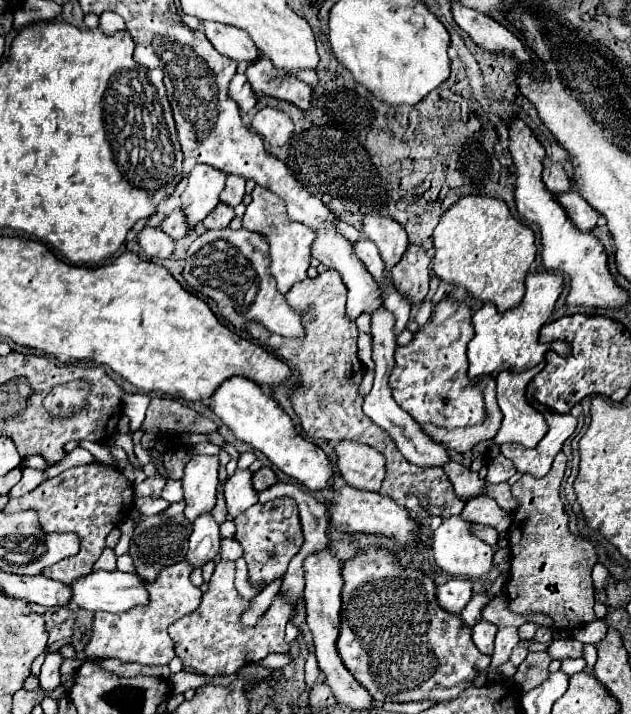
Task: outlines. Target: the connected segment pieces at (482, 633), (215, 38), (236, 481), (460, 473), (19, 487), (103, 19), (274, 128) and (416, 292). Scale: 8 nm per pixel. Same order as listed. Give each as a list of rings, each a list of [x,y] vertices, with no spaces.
[[[479,621],[479,623],[473,627],[473,643],[477,645],[477,649],[479,649],[481,653],[491,655],[495,633],[497,633],[497,627],[495,627],[493,623],[487,623],[487,621]]]
[[[205,21],[203,31],[221,55],[227,55],[243,65],[259,59],[259,49],[255,47],[253,39],[245,31],[239,31],[237,27],[231,25],[213,23],[213,21]]]
[[[237,469],[225,483],[225,499],[231,517],[241,515],[243,511],[247,511],[251,505],[257,503],[259,493],[253,489],[251,477],[253,473],[249,469]]]
[[[451,461],[451,463],[447,463],[447,467],[443,467],[443,471],[459,497],[477,497],[483,493],[485,481],[481,481],[477,477],[477,473],[473,473],[469,467],[465,467],[457,461]]]
[[[29,467],[29,469],[25,469],[21,481],[11,489],[9,497],[21,497],[21,495],[33,491],[35,487],[39,487],[45,479],[47,479],[47,477],[45,477],[45,471],[43,471],[43,469],[31,469],[31,467]]]
[[[107,11],[100,15],[98,28],[106,35],[111,35],[116,31],[126,30],[126,25],[122,17],[116,13]]]
[[[265,107],[253,117],[251,129],[259,137],[263,137],[269,145],[281,147],[289,141],[291,133],[293,133],[293,123],[285,113],[277,111],[277,109],[271,109],[271,107]]]
[[[411,243],[403,253],[399,265],[391,269],[395,289],[401,295],[407,295],[413,305],[419,305],[429,291],[429,279],[431,279],[429,267],[431,267],[431,259],[427,251]]]

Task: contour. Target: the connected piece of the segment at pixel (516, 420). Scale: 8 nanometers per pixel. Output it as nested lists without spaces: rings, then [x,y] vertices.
[[[541,361],[539,365],[535,365],[533,369],[529,371],[523,371],[523,373],[513,373],[513,371],[503,371],[501,375],[497,375],[497,401],[499,401],[499,407],[503,411],[503,425],[499,429],[499,433],[495,435],[495,443],[497,445],[503,445],[503,443],[519,443],[527,449],[535,447],[543,435],[547,433],[547,423],[545,423],[545,417],[535,411],[529,403],[527,403],[527,397],[525,397],[525,389],[527,389],[527,383],[545,367],[545,361]]]

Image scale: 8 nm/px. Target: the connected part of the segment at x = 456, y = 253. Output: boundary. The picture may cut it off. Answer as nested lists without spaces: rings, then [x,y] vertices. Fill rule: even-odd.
[[[487,195],[461,197],[439,219],[433,239],[437,249],[433,273],[441,281],[463,285],[475,299],[495,303],[501,313],[519,305],[525,293],[525,275],[537,247],[533,231],[509,213],[505,201]]]

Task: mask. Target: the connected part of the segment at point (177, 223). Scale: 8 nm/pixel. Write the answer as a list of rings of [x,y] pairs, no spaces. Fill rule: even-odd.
[[[175,209],[171,215],[167,215],[161,223],[161,231],[167,233],[173,241],[179,241],[181,237],[187,235],[187,225],[185,225],[185,215],[181,215],[181,209]]]

